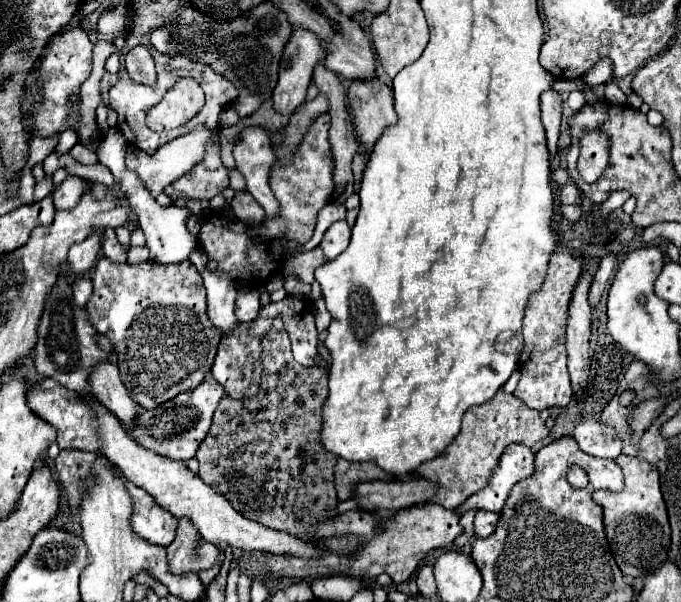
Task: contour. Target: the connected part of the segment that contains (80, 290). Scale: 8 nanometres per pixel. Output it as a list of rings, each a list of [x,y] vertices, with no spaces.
[[[78,278],[74,284],[74,302],[76,306],[84,306],[92,294],[92,282],[88,278]]]

